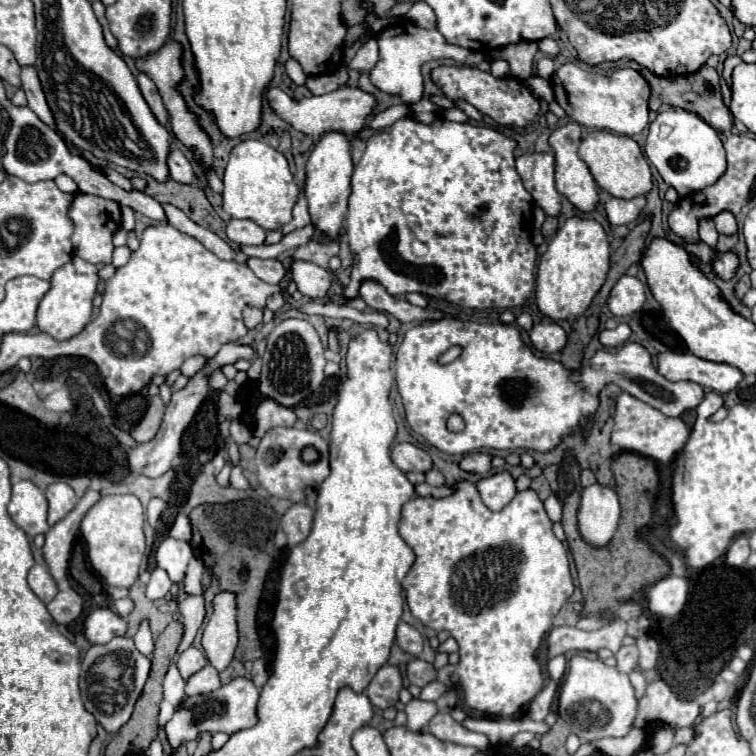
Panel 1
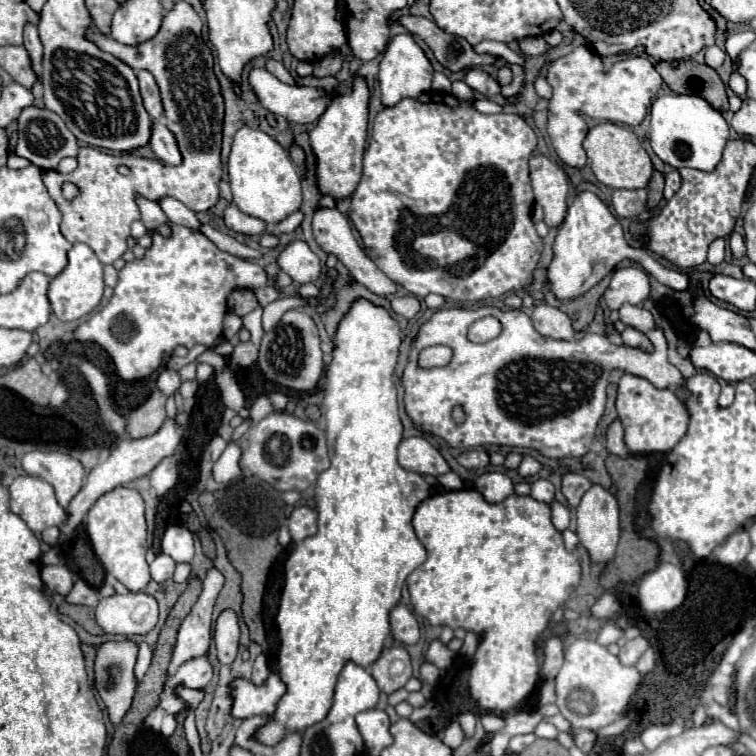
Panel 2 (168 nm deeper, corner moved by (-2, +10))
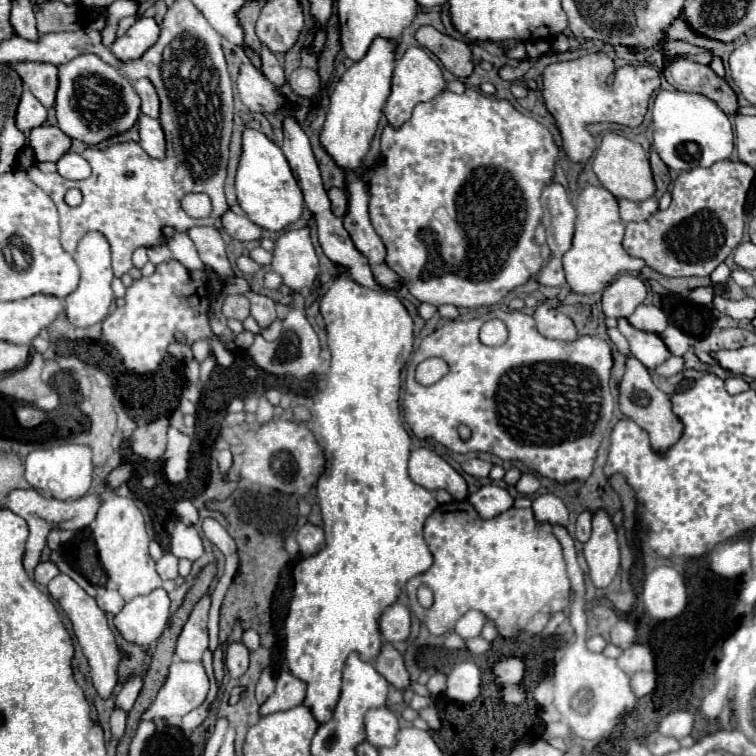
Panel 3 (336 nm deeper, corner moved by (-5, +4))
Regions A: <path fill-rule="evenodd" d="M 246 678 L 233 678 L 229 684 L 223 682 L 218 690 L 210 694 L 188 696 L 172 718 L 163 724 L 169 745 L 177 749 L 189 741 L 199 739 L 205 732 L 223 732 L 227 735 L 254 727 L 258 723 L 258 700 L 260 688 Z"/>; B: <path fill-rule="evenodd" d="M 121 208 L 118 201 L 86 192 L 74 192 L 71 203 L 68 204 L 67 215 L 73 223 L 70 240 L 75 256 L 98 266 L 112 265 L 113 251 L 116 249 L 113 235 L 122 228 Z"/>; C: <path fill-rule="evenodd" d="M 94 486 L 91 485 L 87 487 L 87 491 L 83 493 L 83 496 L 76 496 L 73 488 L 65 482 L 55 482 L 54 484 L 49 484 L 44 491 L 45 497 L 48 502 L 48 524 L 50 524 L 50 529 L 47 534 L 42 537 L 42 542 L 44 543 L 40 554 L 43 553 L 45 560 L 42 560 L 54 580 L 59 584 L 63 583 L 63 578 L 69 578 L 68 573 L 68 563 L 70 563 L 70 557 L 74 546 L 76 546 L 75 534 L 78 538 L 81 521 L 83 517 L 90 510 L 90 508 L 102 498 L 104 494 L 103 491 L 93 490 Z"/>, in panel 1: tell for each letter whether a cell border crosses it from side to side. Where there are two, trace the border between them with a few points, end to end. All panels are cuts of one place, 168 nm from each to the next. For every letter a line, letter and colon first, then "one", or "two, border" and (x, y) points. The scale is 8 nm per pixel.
A: one
B: one
C: two, border (78, 497), (73, 507), (61, 519), (50, 526)

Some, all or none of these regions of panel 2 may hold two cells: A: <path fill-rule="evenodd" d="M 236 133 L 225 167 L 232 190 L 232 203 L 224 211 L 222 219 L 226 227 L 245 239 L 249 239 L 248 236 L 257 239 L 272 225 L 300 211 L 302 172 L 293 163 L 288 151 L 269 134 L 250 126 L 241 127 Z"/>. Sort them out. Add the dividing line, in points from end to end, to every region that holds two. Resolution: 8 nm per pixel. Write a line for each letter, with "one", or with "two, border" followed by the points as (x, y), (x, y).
A: two, border (231, 203), (248, 215), (259, 217), (269, 226)

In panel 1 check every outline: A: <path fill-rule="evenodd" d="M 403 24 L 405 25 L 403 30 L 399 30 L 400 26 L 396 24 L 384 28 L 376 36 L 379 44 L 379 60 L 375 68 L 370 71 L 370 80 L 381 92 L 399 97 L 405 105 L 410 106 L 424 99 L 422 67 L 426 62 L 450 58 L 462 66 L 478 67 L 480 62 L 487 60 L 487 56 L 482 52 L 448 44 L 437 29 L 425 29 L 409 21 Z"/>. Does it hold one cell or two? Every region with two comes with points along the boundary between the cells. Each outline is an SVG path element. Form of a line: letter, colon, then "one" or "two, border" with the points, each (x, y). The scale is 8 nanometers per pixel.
A: one

